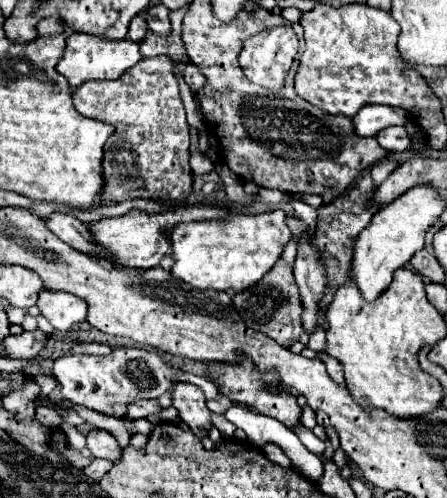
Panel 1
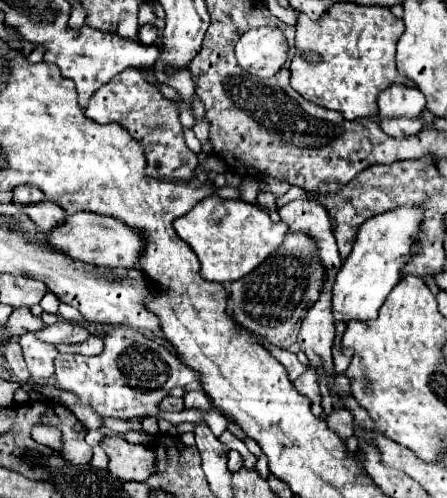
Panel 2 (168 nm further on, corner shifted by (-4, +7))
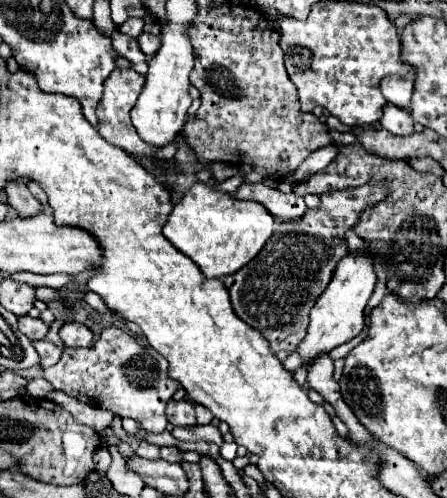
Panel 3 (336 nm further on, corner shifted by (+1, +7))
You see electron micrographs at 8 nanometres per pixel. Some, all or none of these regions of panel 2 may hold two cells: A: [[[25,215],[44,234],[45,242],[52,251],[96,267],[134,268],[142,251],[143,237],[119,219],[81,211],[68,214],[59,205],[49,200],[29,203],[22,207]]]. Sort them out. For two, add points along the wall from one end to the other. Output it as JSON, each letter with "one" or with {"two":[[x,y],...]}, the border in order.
{"A":{"two":[[67,213],[59,224],[43,233]]}}

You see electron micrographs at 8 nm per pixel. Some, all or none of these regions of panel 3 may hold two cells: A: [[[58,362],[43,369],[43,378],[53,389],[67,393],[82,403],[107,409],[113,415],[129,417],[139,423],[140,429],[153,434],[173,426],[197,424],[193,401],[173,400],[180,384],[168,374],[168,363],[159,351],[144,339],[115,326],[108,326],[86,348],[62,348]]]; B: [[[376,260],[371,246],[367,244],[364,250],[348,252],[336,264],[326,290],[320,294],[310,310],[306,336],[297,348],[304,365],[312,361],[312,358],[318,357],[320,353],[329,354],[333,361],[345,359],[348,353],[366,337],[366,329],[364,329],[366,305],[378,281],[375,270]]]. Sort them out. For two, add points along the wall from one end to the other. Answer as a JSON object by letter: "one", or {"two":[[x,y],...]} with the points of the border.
{"A":{"two":[[172,400],[166,404],[164,409],[164,414],[170,426]]},"B":{"two":[[363,330],[349,340],[335,346],[329,353]]}}

